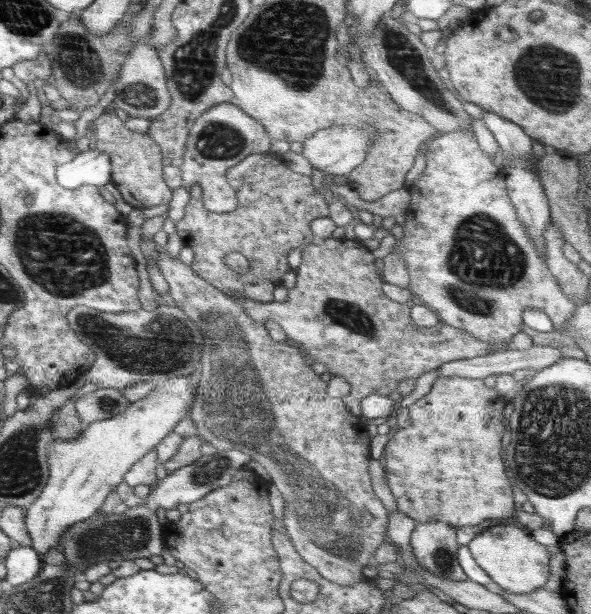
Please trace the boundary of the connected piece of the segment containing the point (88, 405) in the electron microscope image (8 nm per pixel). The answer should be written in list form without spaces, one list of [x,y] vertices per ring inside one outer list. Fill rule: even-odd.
[[[98,387],[95,391],[81,396],[75,405],[79,419],[88,426],[96,421],[115,417],[125,411],[130,403],[120,390]]]

